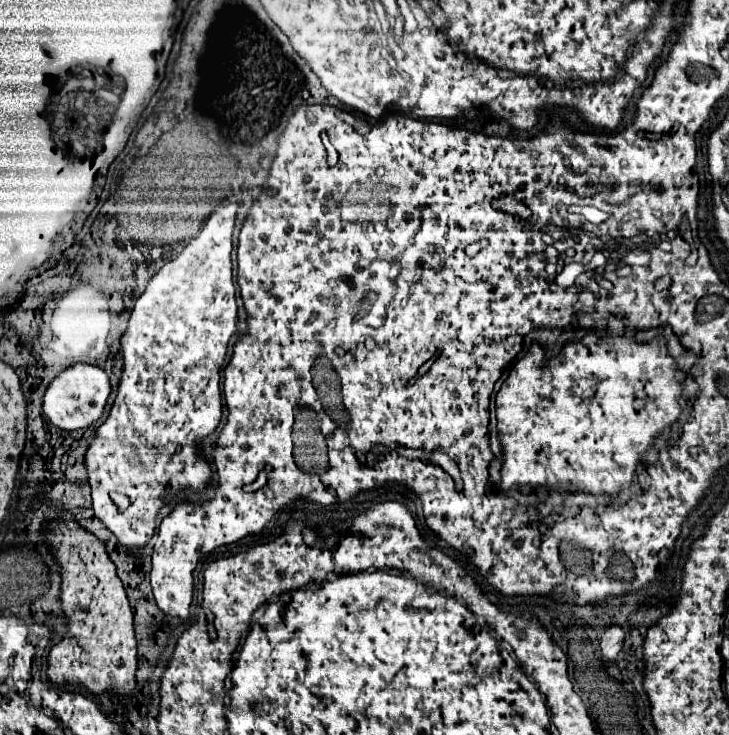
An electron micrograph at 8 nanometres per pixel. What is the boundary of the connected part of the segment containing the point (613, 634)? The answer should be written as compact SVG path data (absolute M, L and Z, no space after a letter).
M612 625L606 629L606 633L602 635L600 647L602 647L602 657L606 661L616 661L618 653L622 651L622 643L624 643L624 631L618 625Z

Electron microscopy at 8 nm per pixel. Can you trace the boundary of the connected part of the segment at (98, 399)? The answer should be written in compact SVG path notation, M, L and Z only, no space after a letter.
M74 363L68 369L64 369L60 375L56 375L46 387L44 415L58 429L64 429L64 431L84 429L102 417L108 395L110 395L110 381L108 381L108 375L100 367Z

